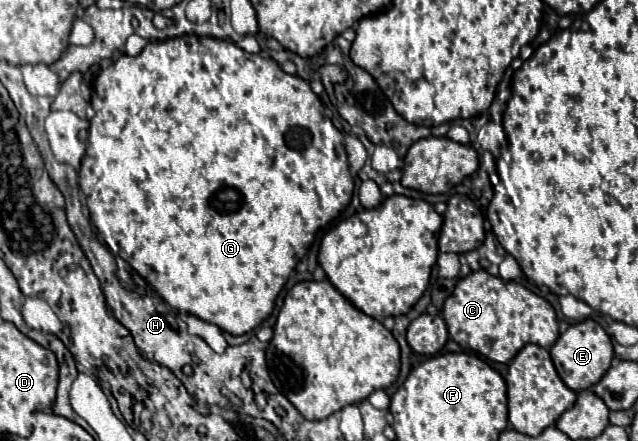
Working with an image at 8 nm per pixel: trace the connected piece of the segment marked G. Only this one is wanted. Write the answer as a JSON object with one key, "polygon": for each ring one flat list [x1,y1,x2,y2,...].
{"polygon":[[185,34,179,38,149,42,139,56,123,54,111,66,103,68,93,86,91,106,95,116,91,118,87,152,81,160,79,186,87,196,91,222,109,250,137,270,137,274,143,276,173,310,193,314,229,334,255,330,273,312,277,294,297,262,307,254,317,230,333,222,349,206,353,196,355,182,349,172,343,134,325,116,319,96,303,78,285,74,271,58,249,54,229,40]]}

